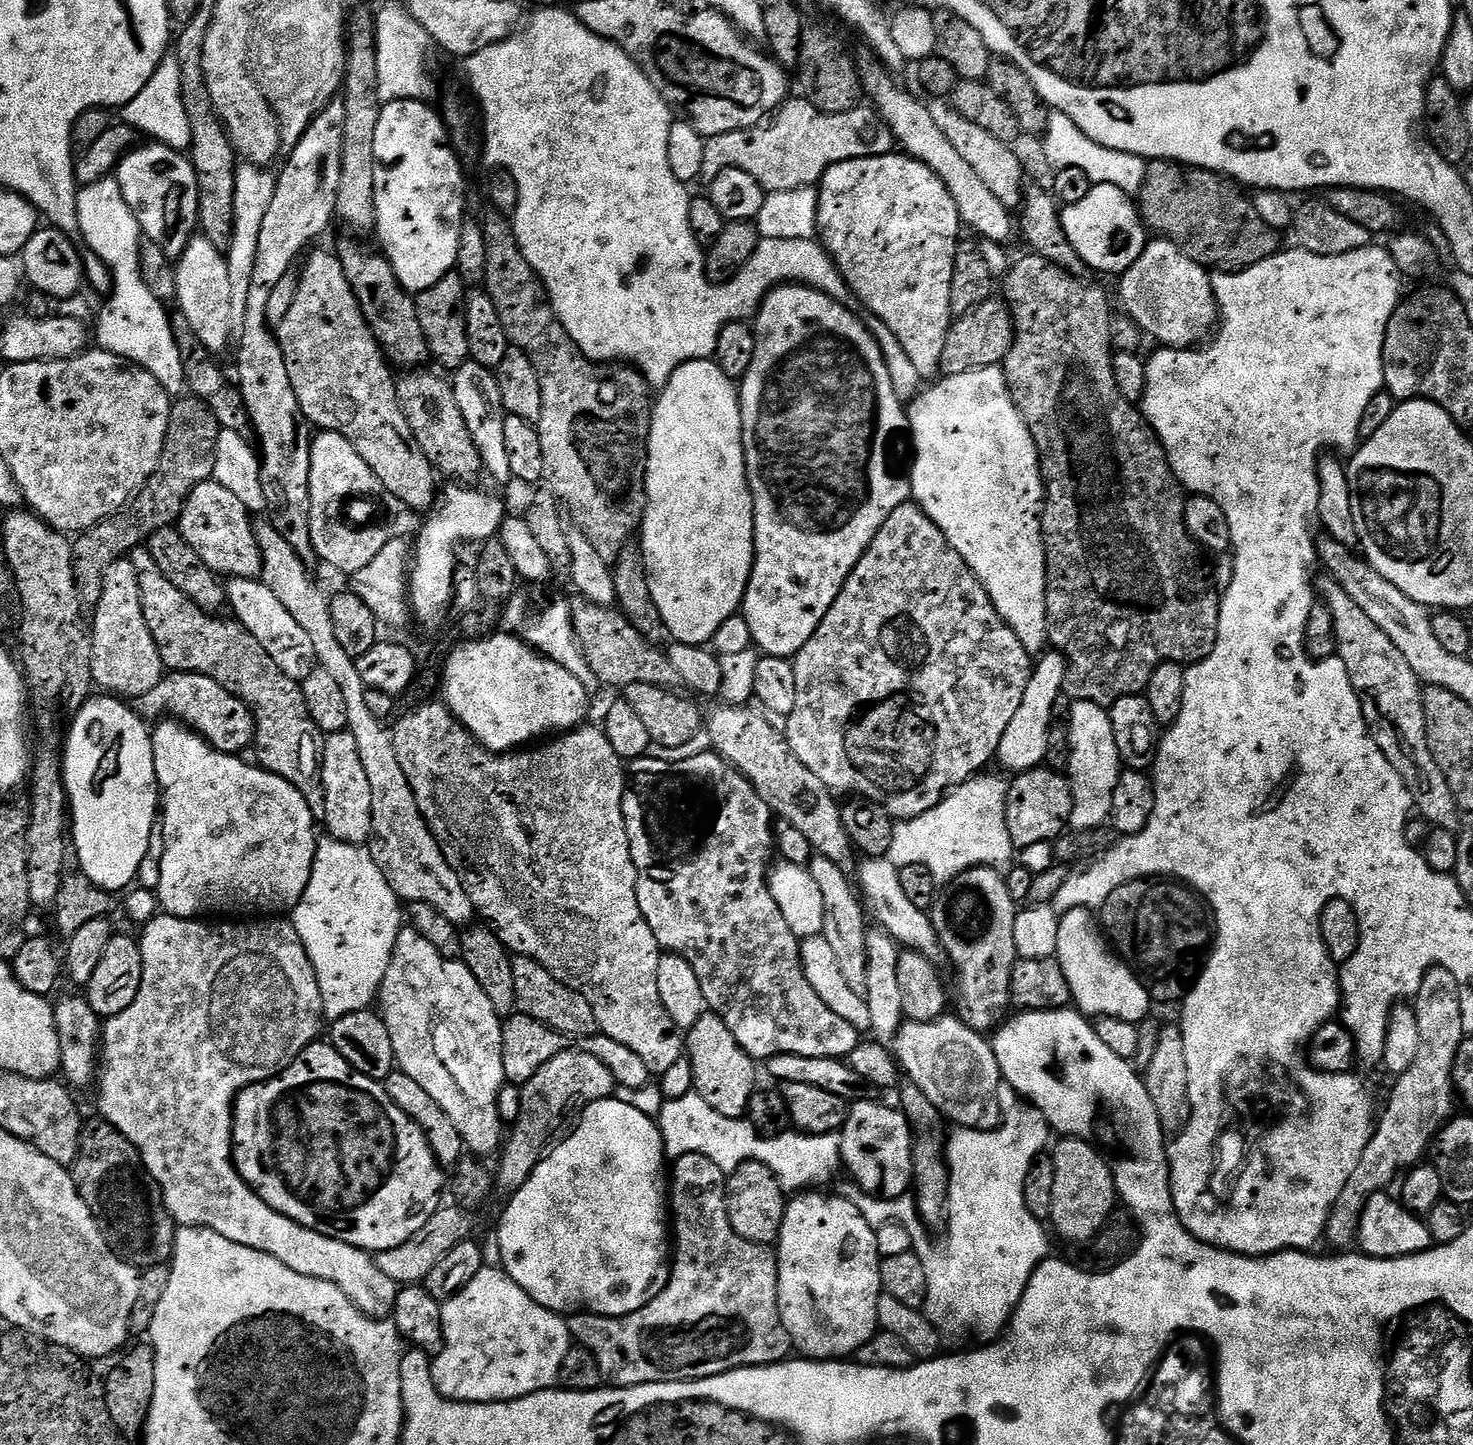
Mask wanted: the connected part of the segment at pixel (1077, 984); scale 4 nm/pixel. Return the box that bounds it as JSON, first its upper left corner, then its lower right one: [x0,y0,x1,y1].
[1055,908,1153,1024]

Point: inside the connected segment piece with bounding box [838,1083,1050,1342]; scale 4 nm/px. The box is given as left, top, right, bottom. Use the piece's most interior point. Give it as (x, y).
(975, 1282)

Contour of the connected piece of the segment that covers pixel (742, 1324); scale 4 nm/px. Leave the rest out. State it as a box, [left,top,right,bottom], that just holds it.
[567,1153,794,1388]

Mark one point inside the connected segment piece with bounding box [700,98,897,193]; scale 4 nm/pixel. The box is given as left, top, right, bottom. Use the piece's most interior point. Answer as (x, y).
(800, 143)

